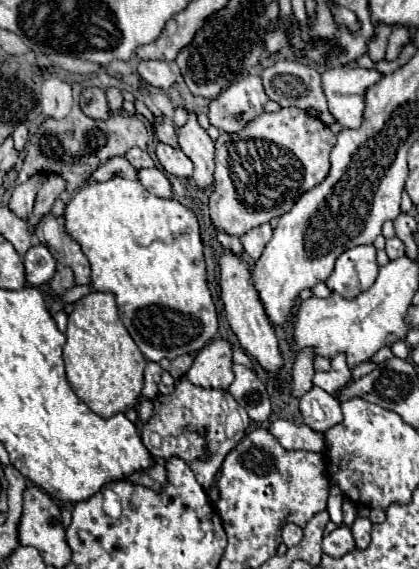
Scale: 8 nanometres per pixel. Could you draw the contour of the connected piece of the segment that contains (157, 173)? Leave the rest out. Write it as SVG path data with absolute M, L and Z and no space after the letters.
M140 169L138 171L138 181L156 197L160 199L174 199L172 195L172 187L168 177L160 171L160 169Z

